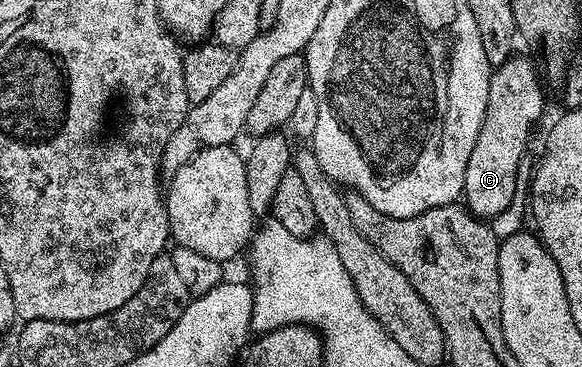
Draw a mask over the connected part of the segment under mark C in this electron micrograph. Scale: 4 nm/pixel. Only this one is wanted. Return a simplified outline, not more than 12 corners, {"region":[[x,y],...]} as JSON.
{"region":[[540,69],[492,71],[462,199],[473,215],[514,202],[543,116]]}

